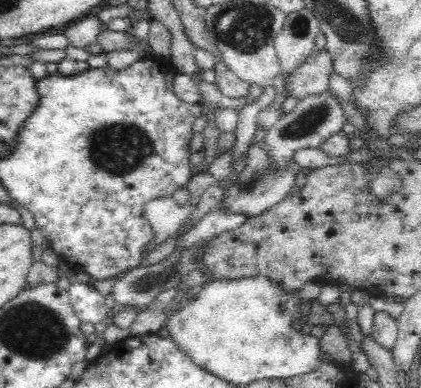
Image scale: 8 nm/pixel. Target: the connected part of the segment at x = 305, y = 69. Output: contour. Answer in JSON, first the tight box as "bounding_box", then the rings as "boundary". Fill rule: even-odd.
{"bounding_box":[285,47,333,100],"boundary":[[[315,47],[312,55],[304,61],[290,76],[285,84],[285,96],[302,100],[311,94],[320,94],[329,88],[333,63],[326,48]]]}

